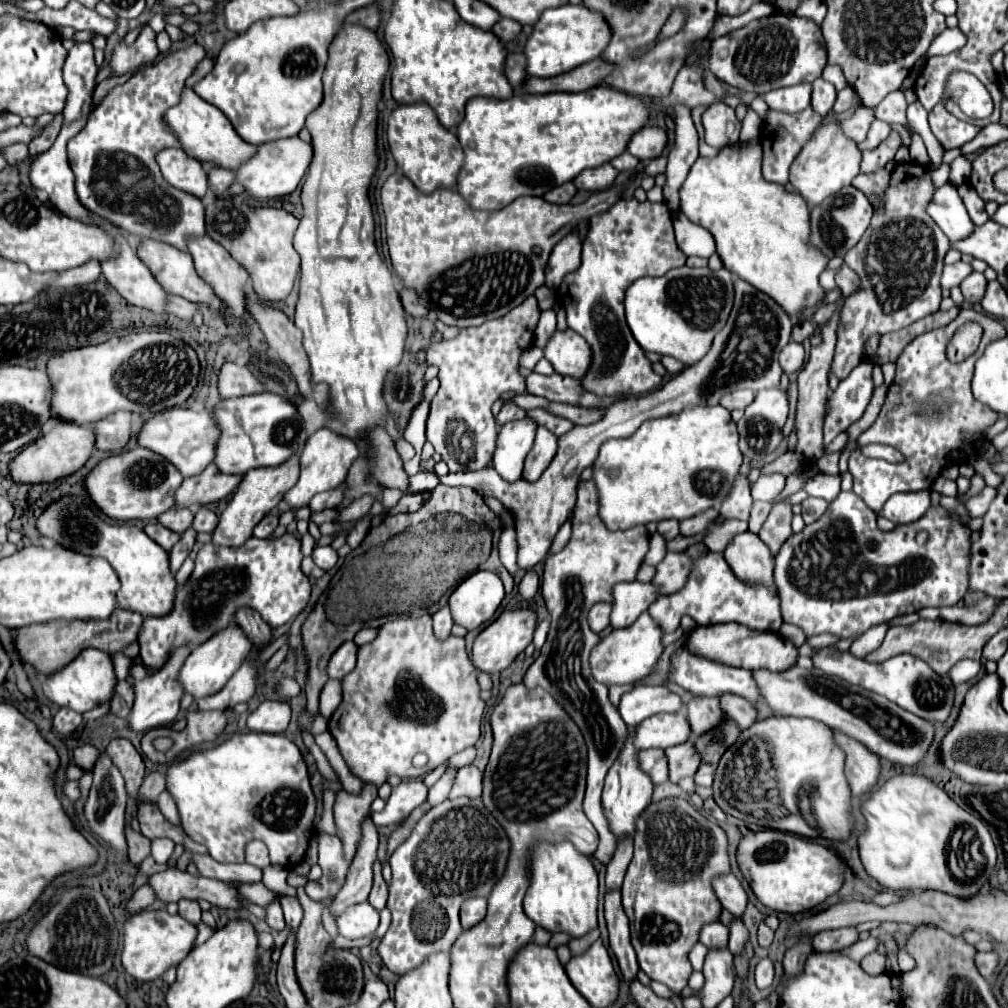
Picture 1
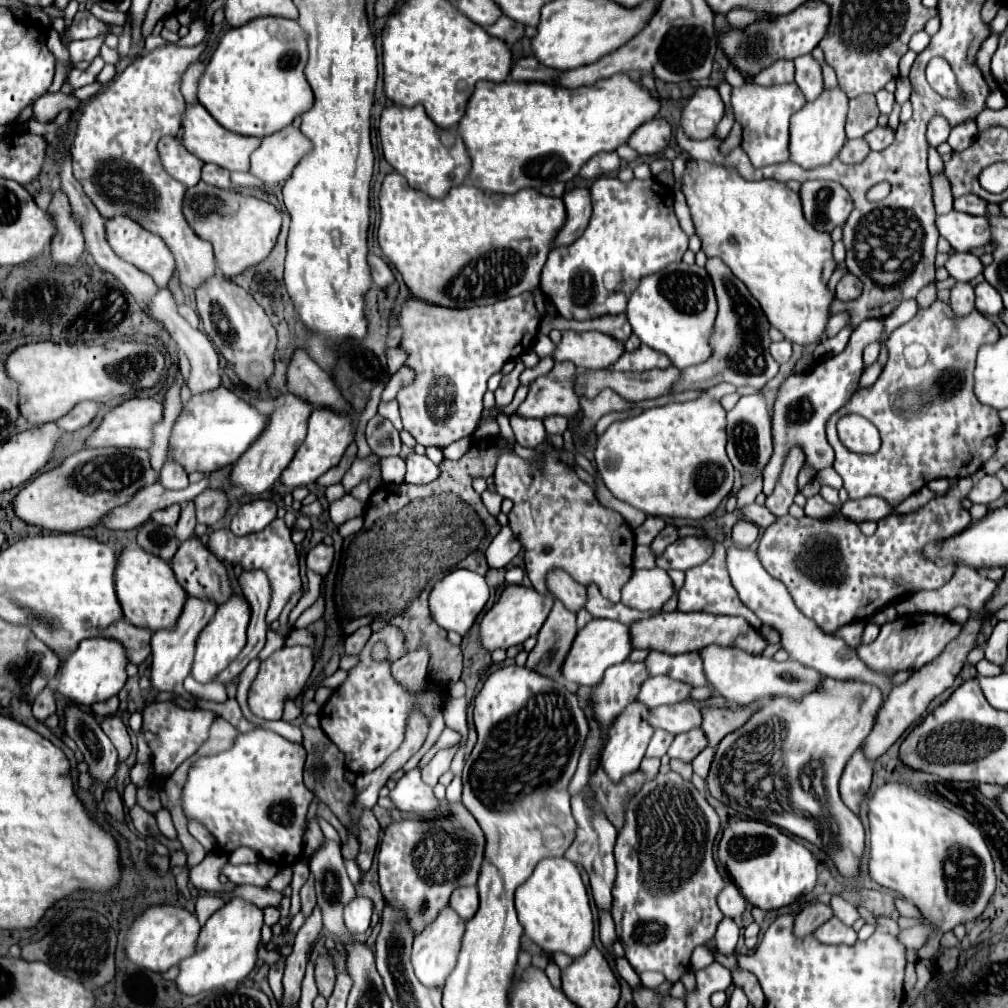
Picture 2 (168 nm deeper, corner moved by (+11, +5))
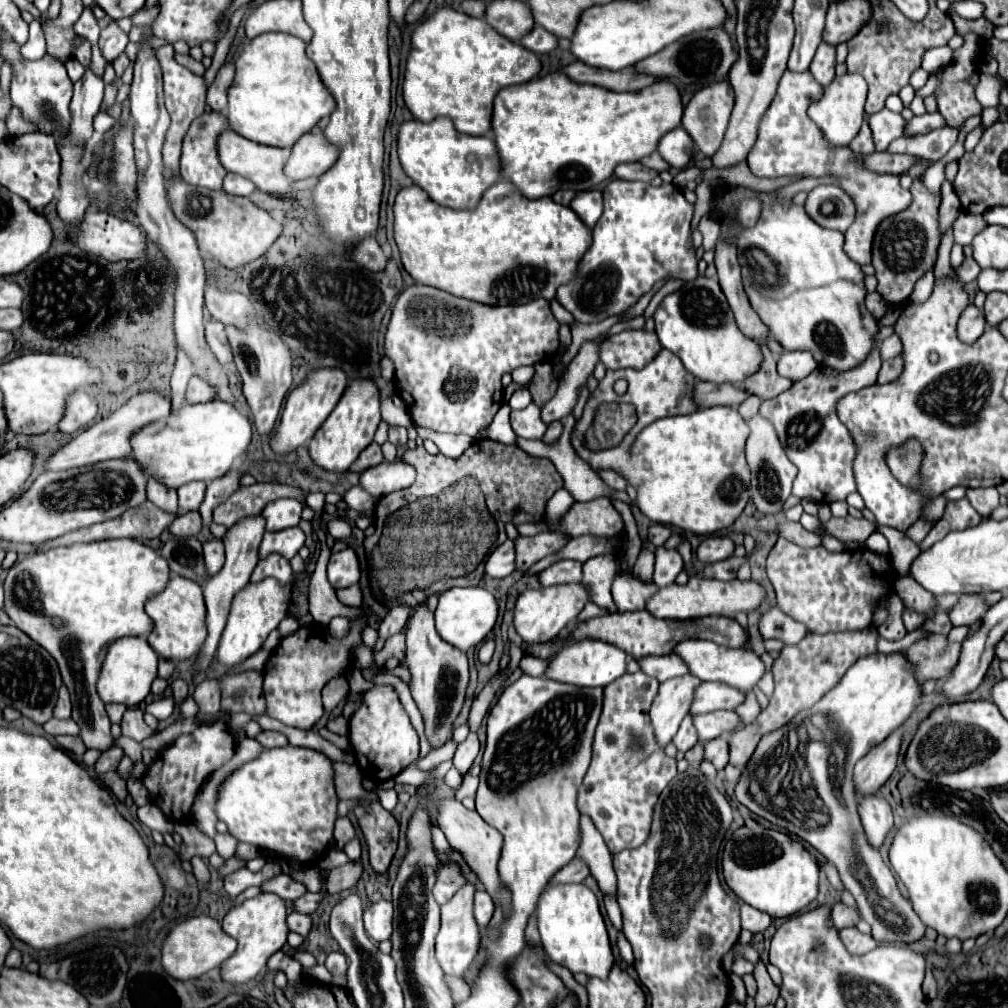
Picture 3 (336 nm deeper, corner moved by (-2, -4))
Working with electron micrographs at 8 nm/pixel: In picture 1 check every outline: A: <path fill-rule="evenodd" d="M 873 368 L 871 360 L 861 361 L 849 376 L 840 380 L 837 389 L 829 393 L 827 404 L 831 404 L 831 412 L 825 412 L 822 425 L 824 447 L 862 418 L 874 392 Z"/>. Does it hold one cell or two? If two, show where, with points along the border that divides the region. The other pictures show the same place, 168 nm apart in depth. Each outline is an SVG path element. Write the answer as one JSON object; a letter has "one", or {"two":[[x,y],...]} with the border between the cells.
{"A":"one"}

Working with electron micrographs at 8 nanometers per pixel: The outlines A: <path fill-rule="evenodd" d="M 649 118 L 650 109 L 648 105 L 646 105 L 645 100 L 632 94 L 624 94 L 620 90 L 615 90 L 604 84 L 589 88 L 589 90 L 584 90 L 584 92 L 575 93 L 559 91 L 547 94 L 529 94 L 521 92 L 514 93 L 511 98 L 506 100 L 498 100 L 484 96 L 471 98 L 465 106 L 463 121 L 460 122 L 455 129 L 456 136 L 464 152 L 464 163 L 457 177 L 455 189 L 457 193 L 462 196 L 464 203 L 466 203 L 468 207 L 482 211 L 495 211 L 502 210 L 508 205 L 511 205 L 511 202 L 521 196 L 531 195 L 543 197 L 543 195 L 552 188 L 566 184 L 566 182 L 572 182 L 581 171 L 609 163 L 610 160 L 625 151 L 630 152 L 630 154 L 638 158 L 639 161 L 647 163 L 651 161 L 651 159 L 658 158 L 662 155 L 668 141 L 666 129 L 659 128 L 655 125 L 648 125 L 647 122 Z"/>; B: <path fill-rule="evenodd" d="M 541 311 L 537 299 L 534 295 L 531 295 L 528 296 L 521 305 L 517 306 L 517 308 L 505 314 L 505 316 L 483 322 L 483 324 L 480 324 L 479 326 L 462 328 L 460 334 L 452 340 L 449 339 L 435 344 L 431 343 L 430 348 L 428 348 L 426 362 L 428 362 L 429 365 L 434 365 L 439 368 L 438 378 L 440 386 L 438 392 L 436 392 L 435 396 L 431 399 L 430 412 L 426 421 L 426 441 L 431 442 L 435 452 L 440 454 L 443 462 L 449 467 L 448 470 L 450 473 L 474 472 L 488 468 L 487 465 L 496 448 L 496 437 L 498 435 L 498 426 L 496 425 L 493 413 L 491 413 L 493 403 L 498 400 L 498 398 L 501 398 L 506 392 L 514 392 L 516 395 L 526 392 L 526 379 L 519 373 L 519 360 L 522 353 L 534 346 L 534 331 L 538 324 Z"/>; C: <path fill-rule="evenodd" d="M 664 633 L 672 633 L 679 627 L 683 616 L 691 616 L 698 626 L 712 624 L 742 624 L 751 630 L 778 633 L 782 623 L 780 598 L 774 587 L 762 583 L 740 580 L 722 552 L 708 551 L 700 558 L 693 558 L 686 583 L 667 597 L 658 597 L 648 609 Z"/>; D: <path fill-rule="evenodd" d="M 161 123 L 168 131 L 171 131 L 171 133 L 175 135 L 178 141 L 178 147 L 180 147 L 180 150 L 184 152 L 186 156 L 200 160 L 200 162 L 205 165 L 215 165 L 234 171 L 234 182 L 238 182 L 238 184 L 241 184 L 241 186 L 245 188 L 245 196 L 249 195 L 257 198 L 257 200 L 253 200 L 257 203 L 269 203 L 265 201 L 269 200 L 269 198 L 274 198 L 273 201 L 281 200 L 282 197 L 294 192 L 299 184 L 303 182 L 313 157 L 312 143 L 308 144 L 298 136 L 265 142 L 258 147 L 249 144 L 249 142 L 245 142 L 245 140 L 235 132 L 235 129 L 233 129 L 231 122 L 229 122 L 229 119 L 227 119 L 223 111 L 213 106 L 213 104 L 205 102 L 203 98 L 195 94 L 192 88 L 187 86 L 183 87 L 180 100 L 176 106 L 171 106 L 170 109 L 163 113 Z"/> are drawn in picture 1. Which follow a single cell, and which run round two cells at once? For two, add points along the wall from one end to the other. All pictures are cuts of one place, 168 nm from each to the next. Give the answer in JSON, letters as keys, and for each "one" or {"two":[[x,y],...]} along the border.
{"A":{"two":[[647,124],[641,127],[628,140],[626,150]]},"B":"one","C":"one","D":{"two":[[257,147],[254,154],[243,161],[234,171]]}}

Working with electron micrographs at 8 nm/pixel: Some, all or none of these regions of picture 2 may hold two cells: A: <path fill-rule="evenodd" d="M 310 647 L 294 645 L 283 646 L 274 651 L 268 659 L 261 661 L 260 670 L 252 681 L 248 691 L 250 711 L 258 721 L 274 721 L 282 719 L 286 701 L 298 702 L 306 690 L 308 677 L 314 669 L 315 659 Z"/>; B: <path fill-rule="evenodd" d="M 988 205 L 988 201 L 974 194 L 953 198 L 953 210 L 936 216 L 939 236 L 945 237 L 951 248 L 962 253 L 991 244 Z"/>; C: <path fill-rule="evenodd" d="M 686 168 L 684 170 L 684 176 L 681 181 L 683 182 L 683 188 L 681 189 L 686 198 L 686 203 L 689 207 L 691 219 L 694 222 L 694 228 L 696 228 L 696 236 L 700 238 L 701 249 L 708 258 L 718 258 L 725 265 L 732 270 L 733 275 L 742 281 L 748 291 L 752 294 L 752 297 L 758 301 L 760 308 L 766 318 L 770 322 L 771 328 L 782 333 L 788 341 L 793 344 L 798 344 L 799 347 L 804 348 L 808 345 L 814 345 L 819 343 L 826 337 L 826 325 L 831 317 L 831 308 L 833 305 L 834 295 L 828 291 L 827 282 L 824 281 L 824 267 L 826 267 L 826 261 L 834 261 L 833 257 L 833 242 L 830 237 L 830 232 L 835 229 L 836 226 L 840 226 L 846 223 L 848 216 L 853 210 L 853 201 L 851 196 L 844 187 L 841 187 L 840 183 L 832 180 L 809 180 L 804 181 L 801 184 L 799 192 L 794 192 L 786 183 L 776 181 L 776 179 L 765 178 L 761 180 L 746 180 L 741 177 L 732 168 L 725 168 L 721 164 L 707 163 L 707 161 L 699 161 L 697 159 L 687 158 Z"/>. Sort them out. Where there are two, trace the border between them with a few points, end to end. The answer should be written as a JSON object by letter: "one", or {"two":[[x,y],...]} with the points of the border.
{"A":"one","B":{"two":[[953,210],[974,215],[986,215]]},"C":{"two":[[799,192],[798,196],[803,216],[817,230],[824,230],[828,233]]}}

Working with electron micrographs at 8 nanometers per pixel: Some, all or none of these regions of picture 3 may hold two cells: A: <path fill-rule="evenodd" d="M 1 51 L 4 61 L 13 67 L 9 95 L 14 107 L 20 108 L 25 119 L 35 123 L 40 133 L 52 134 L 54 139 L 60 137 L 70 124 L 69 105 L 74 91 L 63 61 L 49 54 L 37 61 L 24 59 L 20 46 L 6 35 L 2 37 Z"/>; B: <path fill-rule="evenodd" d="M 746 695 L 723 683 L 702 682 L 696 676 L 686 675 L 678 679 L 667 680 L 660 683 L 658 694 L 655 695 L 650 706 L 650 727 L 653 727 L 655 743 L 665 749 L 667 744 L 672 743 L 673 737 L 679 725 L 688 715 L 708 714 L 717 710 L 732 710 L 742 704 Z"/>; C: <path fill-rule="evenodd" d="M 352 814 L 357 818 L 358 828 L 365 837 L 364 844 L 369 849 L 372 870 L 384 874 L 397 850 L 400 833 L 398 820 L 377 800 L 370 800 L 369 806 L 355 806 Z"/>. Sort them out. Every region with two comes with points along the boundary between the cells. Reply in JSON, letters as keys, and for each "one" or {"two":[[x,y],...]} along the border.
{"A":"one","B":{"two":[[702,683],[692,692],[689,701],[689,714]]},"C":"one"}

